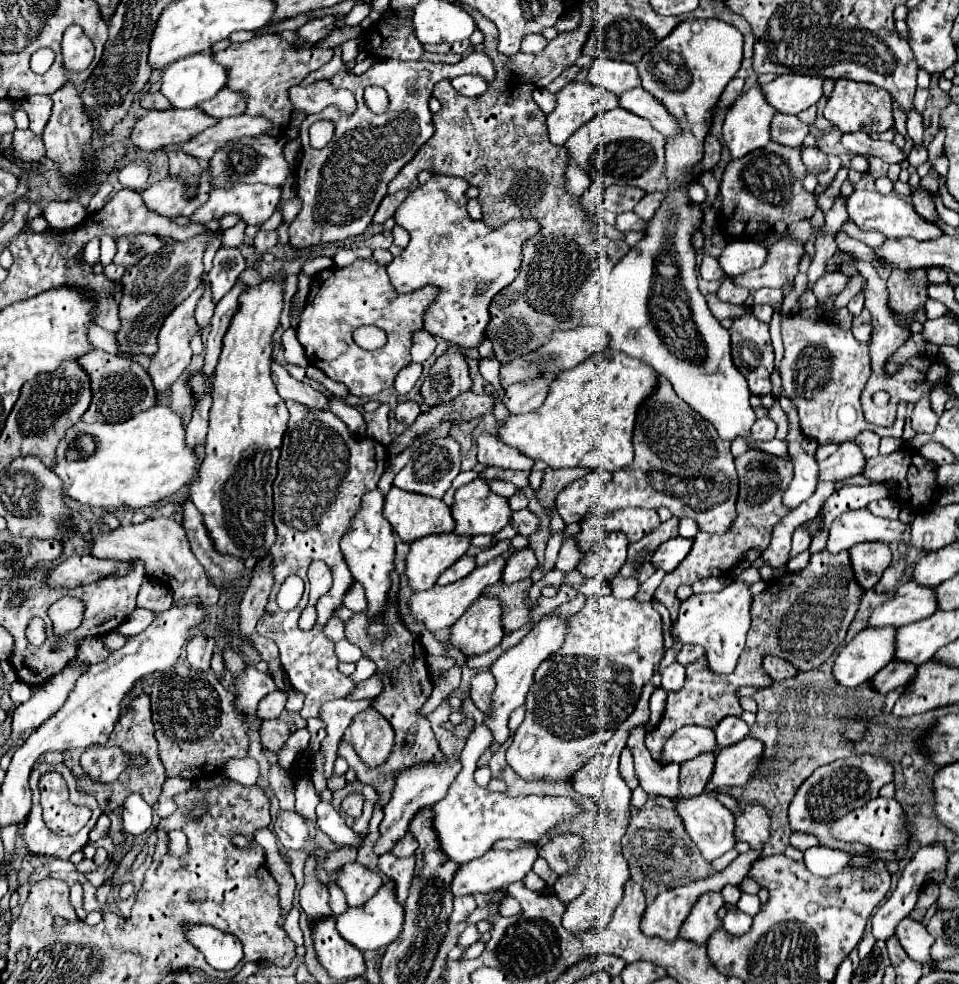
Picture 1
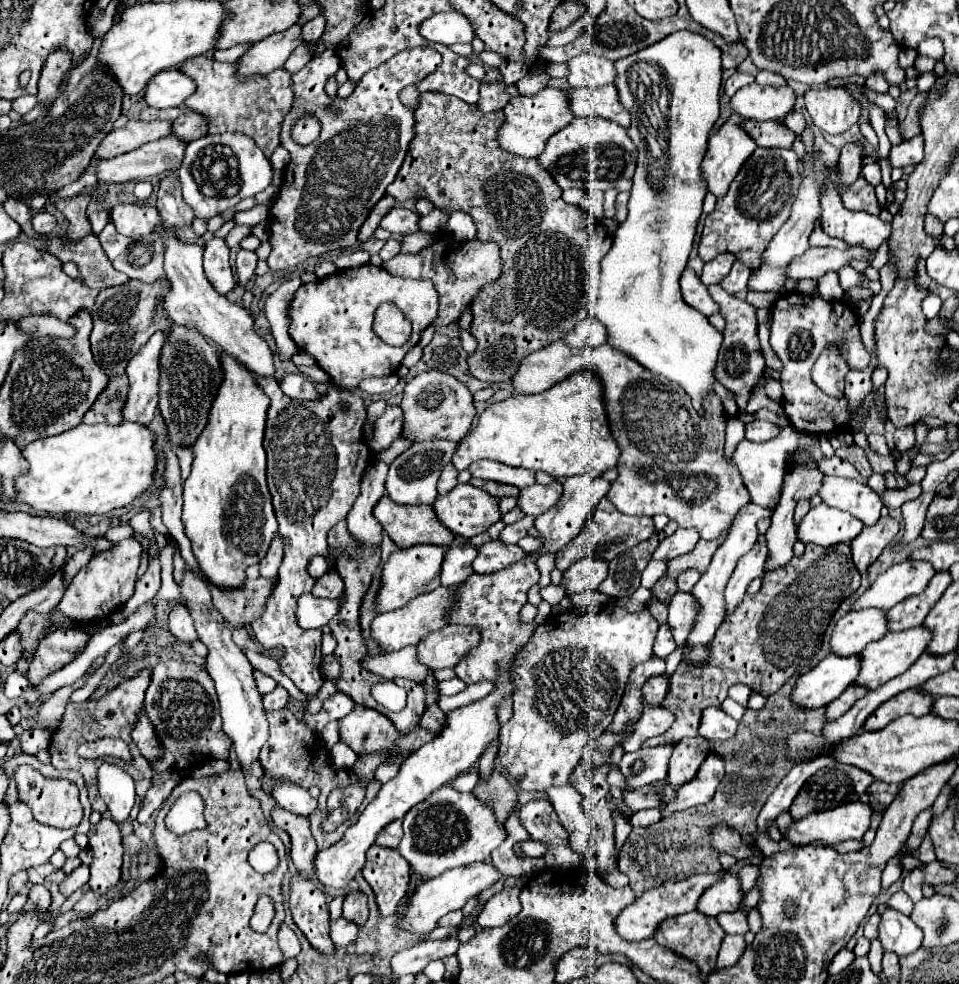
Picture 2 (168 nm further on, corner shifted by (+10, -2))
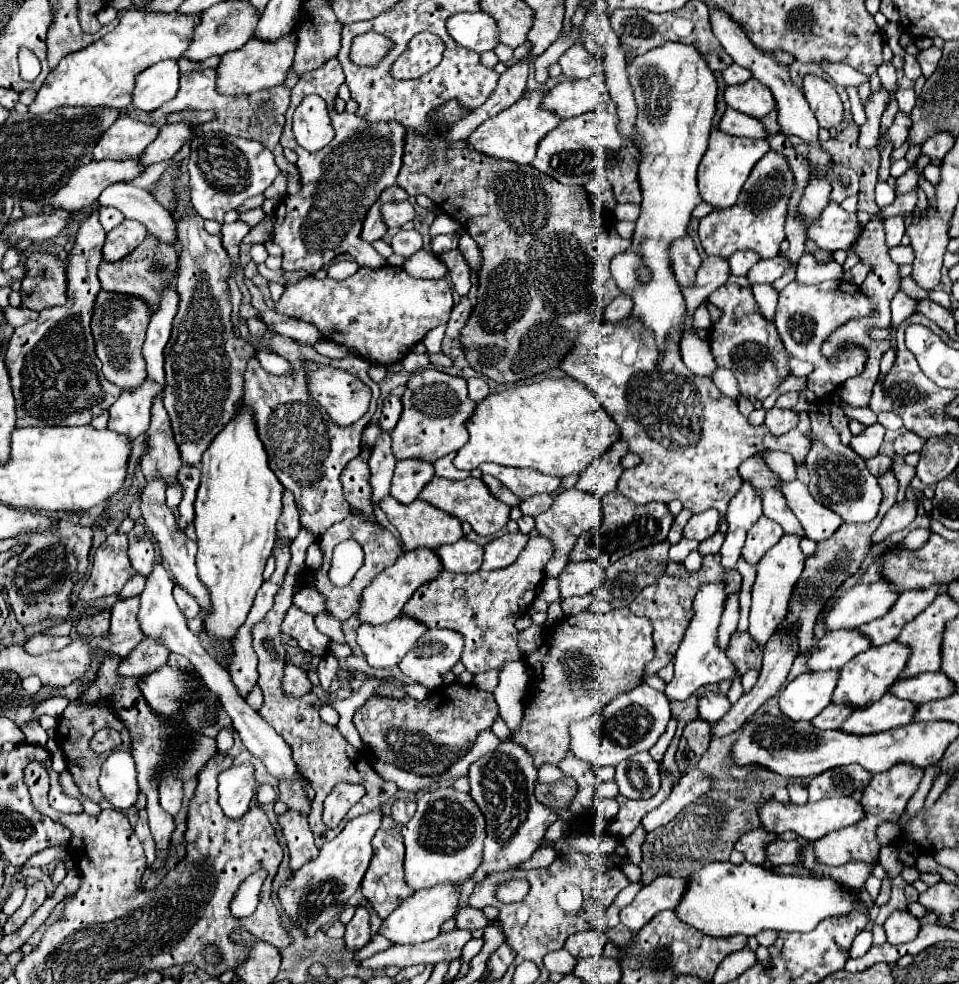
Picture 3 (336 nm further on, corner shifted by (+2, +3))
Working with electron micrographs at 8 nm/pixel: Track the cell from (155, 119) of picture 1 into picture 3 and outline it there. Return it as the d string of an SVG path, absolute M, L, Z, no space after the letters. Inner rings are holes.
M118 117L116 123L100 137L94 159L130 159L140 157L144 149L158 137L156 123L142 123L132 117Z

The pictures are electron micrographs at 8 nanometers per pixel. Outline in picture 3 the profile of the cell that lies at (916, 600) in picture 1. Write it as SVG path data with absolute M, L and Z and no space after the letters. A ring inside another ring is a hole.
M858 629L828 631L818 641L818 647L812 651L808 659L808 669L842 669L852 657L856 657L862 651L868 651L868 647L872 647L870 637L860 633Z

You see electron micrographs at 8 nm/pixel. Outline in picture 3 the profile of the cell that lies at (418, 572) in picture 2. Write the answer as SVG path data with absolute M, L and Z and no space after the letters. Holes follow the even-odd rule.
M418 547L414 551L404 551L396 563L388 569L384 569L362 593L362 601L360 601L360 607L358 607L358 619L362 623L370 623L370 625L380 625L380 623L386 623L386 621L392 621L394 617L398 617L402 613L402 607L406 605L406 601L412 597L412 593L436 579L438 575L442 573L442 561L438 557L436 551L428 549L428 547Z

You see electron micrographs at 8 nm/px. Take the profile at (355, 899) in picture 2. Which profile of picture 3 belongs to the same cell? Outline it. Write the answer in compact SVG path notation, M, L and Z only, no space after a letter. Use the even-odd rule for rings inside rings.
M358 905L352 921L346 925L346 945L350 949L360 949L370 941L370 937L370 913L364 905Z

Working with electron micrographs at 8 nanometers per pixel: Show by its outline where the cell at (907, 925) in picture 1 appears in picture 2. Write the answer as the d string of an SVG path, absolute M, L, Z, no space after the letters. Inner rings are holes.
M886 908L886 912L880 918L878 938L884 950L896 952L898 956L912 954L922 944L922 934L918 926L910 920L910 916L904 916L892 908Z

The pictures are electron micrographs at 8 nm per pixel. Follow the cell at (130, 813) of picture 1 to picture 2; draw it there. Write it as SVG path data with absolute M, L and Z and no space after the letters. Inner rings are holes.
M104 762L98 768L98 790L116 822L124 822L134 806L134 780L120 766Z

